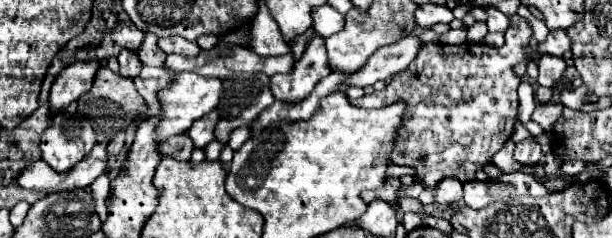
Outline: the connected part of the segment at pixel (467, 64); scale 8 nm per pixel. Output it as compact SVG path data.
M511 27L507 29L507 33L505 33L505 45L501 47L501 49L497 49L497 47L491 47L491 45L475 45L475 43L463 43L463 45L445 45L445 43L423 43L421 47L419 47L419 53L417 53L417 57L415 57L415 61L411 61L411 65L407 67L407 69L403 69L403 73L397 73L387 85L385 85L385 89L381 89L381 91L373 91L373 93L369 93L369 95L363 95L361 99L355 99L355 101L351 101L355 107L387 107L387 105L391 105L391 103L397 103L397 101L403 101L405 105L407 105L407 113L403 115L403 125L401 125L401 129L399 129L399 133L397 133L397 139L395 139L395 149L391 151L391 157L389 157L389 161L391 163L395 163L395 165L407 165L407 167L415 167L415 171L417 171L417 175L421 177L421 179L425 179L425 175L431 175L431 169L433 169L433 175L435 175L435 179L429 179L429 181L435 181L433 185L437 185L443 177L457 177L459 181L471 181L473 177L475 177L475 171L479 171L485 163L489 163L489 159L503 147L503 143L511 137L511 133L513 133L513 125L515 125L515 117L517 117L518 113L518 94L517 88L521 82L521 79L513 73L513 65L517 65L517 61L519 61L519 55L523 55L523 47L525 45L525 41L523 39L519 39L515 33L511 33Z

